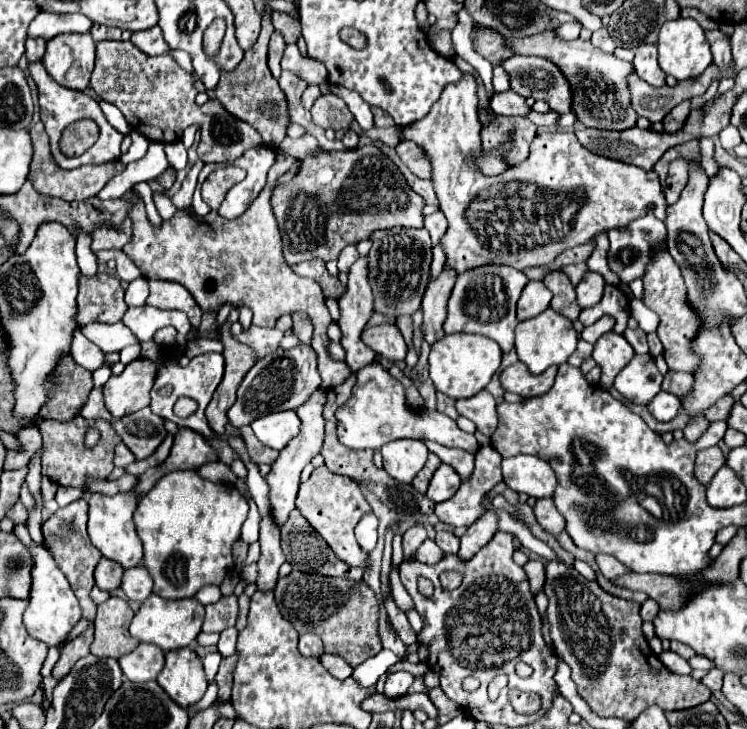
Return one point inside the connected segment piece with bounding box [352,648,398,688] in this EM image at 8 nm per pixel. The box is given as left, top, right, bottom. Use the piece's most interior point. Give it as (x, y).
(367, 674)

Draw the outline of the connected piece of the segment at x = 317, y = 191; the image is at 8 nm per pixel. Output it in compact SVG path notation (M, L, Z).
M366 144L366 146L358 146L356 150L324 152L300 160L304 162L304 166L300 166L298 174L290 182L280 184L272 194L274 214L280 224L280 232L284 240L286 262L302 262L312 258L336 260L344 246L358 244L360 240L368 238L374 230L394 228L394 226L422 228L422 208L424 208L422 196L418 196L406 184L396 164L386 154L382 154L376 146Z

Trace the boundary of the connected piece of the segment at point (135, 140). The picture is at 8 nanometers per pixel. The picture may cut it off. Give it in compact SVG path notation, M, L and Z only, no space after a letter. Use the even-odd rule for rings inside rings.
M136 130L130 132L130 138L132 138L132 146L130 146L130 150L128 150L126 154L120 156L120 162L124 162L124 164L140 160L140 156L144 156L144 154L148 152L148 144L150 144L148 138L142 136L142 134L136 132Z

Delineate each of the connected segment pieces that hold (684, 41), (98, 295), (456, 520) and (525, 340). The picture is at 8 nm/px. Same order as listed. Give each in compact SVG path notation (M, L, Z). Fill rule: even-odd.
M676 18L666 22L660 28L660 36L657 41L658 48L658 64L664 70L664 74L674 76L676 80L688 80L688 78L696 78L700 76L712 62L712 52L710 52L710 44L704 38L704 30L700 28L700 24L692 18Z
M80 274L78 292L78 324L86 326L90 322L114 324L120 322L128 310L124 302L124 288L120 280L110 274L96 274L86 278Z
M480 446L476 452L476 468L468 480L462 482L458 492L440 504L436 504L436 516L450 526L470 526L482 514L480 506L486 492L490 492L498 482L502 482L500 470L502 456L490 446Z
M546 308L542 314L530 320L522 320L514 330L514 338L516 338L514 348L518 360L524 362L532 374L542 374L552 364L564 364L568 356L576 350L576 342L578 342L578 334L572 328L572 322L552 308Z

